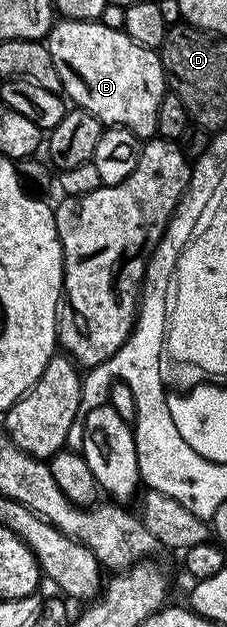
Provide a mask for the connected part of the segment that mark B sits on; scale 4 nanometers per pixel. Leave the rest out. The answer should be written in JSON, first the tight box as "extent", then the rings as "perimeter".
{"extent":[45,18,169,140],"perimeter":[[[68,18],[56,21],[45,41],[49,48],[49,56],[53,56],[53,64],[57,67],[57,76],[61,76],[62,93],[78,109],[87,110],[108,127],[124,126],[141,140],[156,137],[157,108],[161,108],[163,95],[169,90],[167,77],[156,51],[137,44],[137,40],[130,38],[126,30],[105,28],[105,24],[100,21],[78,22]]]}

